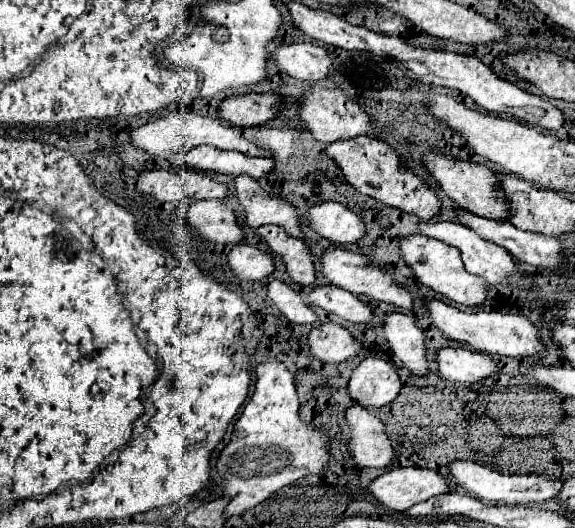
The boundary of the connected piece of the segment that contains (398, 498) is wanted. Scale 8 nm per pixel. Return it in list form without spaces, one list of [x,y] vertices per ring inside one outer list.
[[[392,468],[372,480],[370,492],[386,508],[406,512],[416,502],[424,502],[438,494],[448,494],[452,488],[436,470]]]

